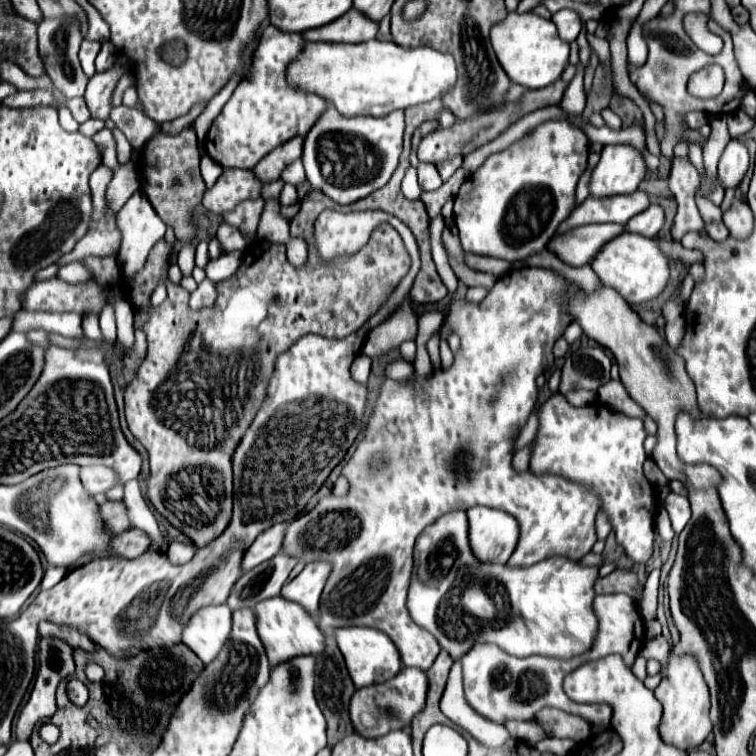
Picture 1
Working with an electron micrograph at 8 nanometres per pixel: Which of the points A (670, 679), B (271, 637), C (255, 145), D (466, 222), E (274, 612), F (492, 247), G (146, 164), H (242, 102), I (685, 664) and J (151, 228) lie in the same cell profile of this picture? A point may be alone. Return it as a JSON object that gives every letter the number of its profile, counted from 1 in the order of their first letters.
{"A":1,"B":2,"C":3,"D":4,"E":2,"F":4,"G":5,"H":3,"I":1,"J":6}

